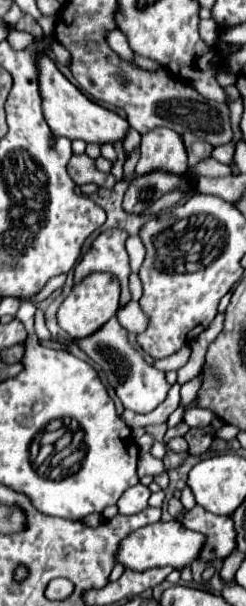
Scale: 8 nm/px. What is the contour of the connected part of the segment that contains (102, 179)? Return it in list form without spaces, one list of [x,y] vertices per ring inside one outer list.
[[[87,154],[71,156],[71,160],[67,164],[67,172],[77,186],[83,186],[83,184],[97,184],[103,188],[115,186],[115,178],[111,174],[103,174],[103,172],[95,170],[95,160],[91,160]]]

